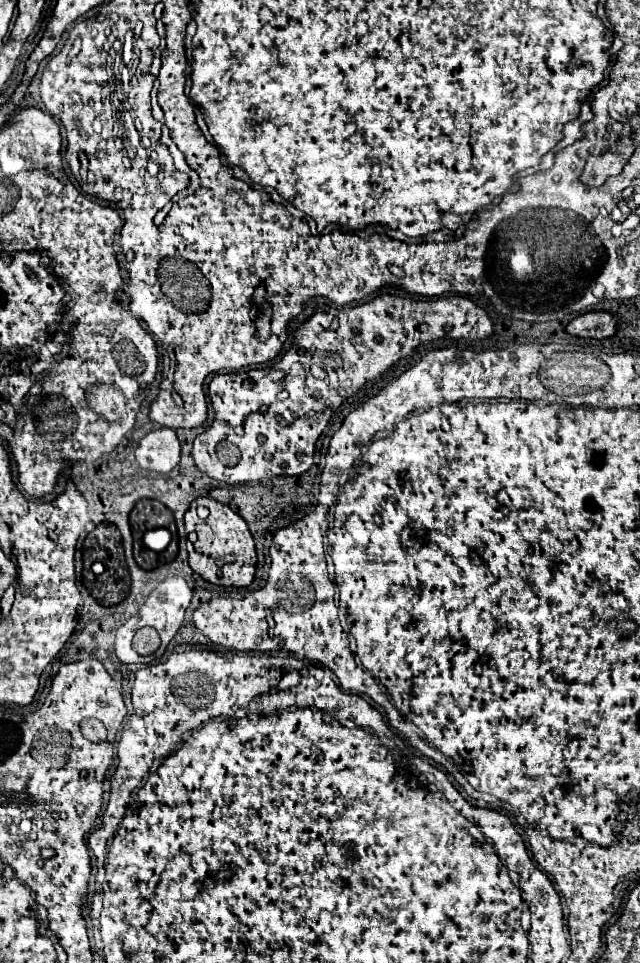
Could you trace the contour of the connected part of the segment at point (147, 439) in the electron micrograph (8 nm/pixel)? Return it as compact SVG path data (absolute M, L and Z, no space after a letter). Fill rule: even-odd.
M156 429L142 437L136 447L140 467L154 473L170 473L180 461L180 441L172 429Z

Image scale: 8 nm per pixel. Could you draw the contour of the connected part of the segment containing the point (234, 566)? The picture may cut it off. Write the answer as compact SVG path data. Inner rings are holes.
M200 497L190 503L190 509L186 511L184 519L186 519L186 531L194 531L198 535L198 541L188 547L190 567L204 581L214 585L224 585L224 587L246 587L252 583L256 573L256 549L248 525L238 513L234 513L228 505L222 505L214 499ZM198 505L210 509L210 515L206 519L200 519L196 515Z

